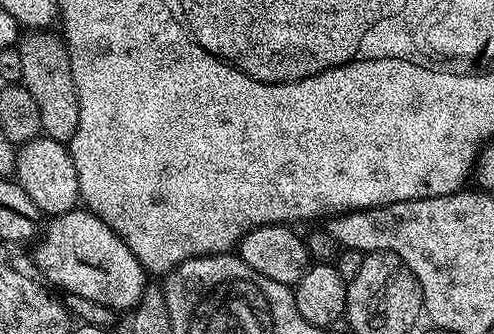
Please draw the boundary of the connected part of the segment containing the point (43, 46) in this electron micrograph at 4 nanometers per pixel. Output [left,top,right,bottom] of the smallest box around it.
[18,32,79,144]

